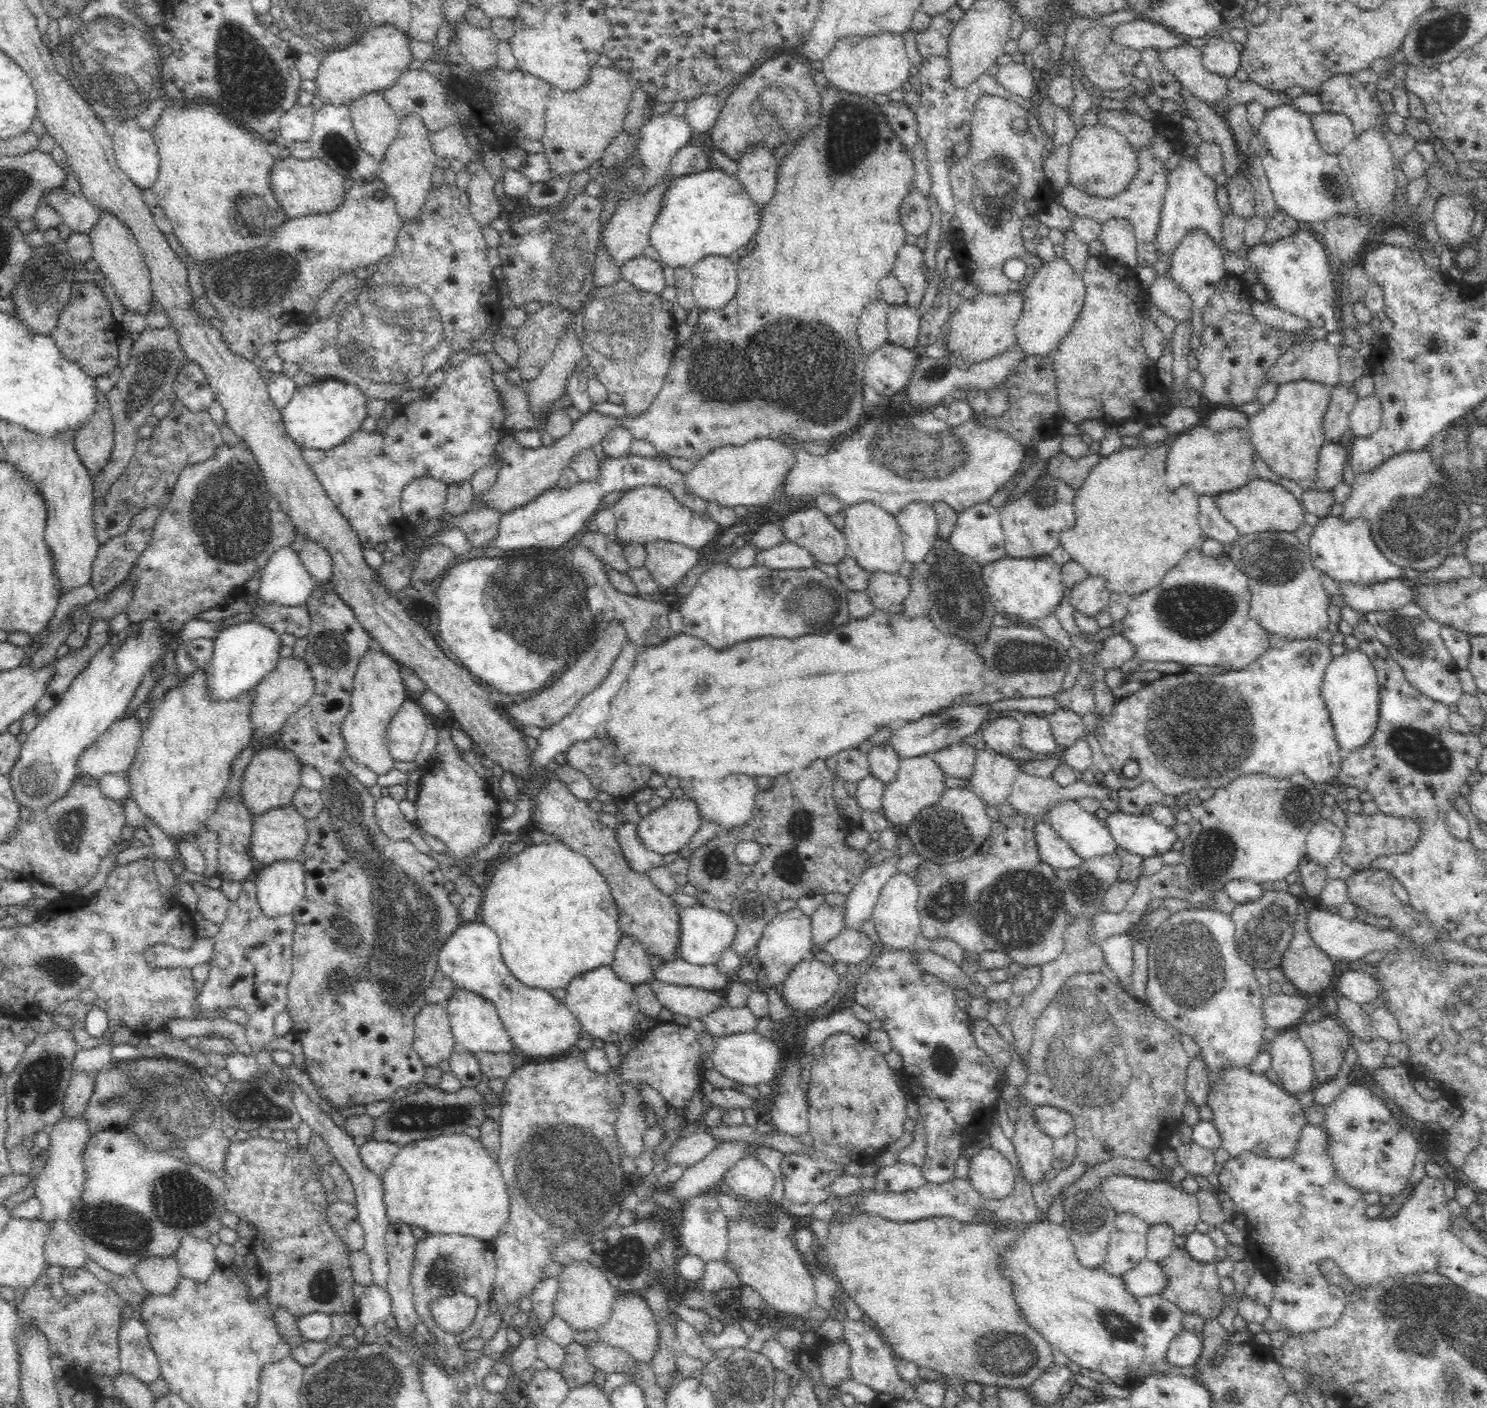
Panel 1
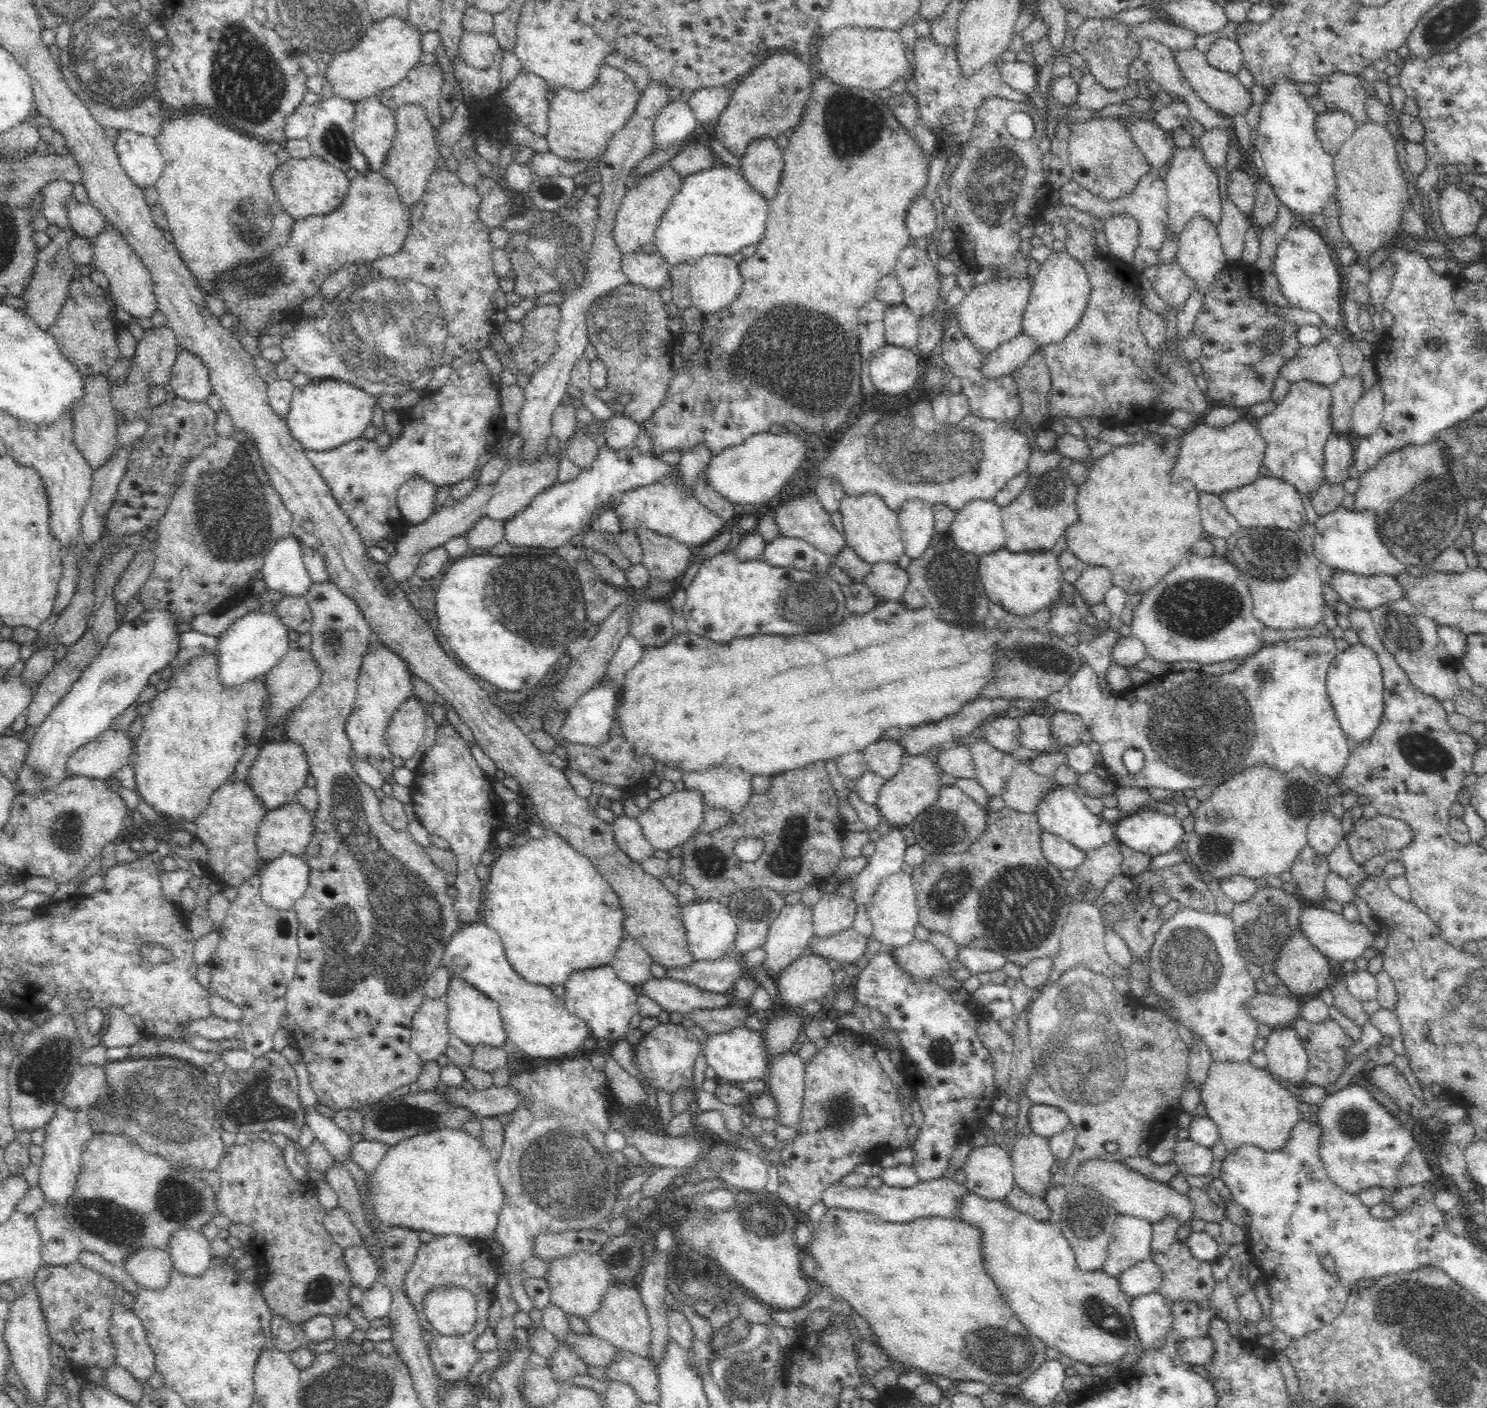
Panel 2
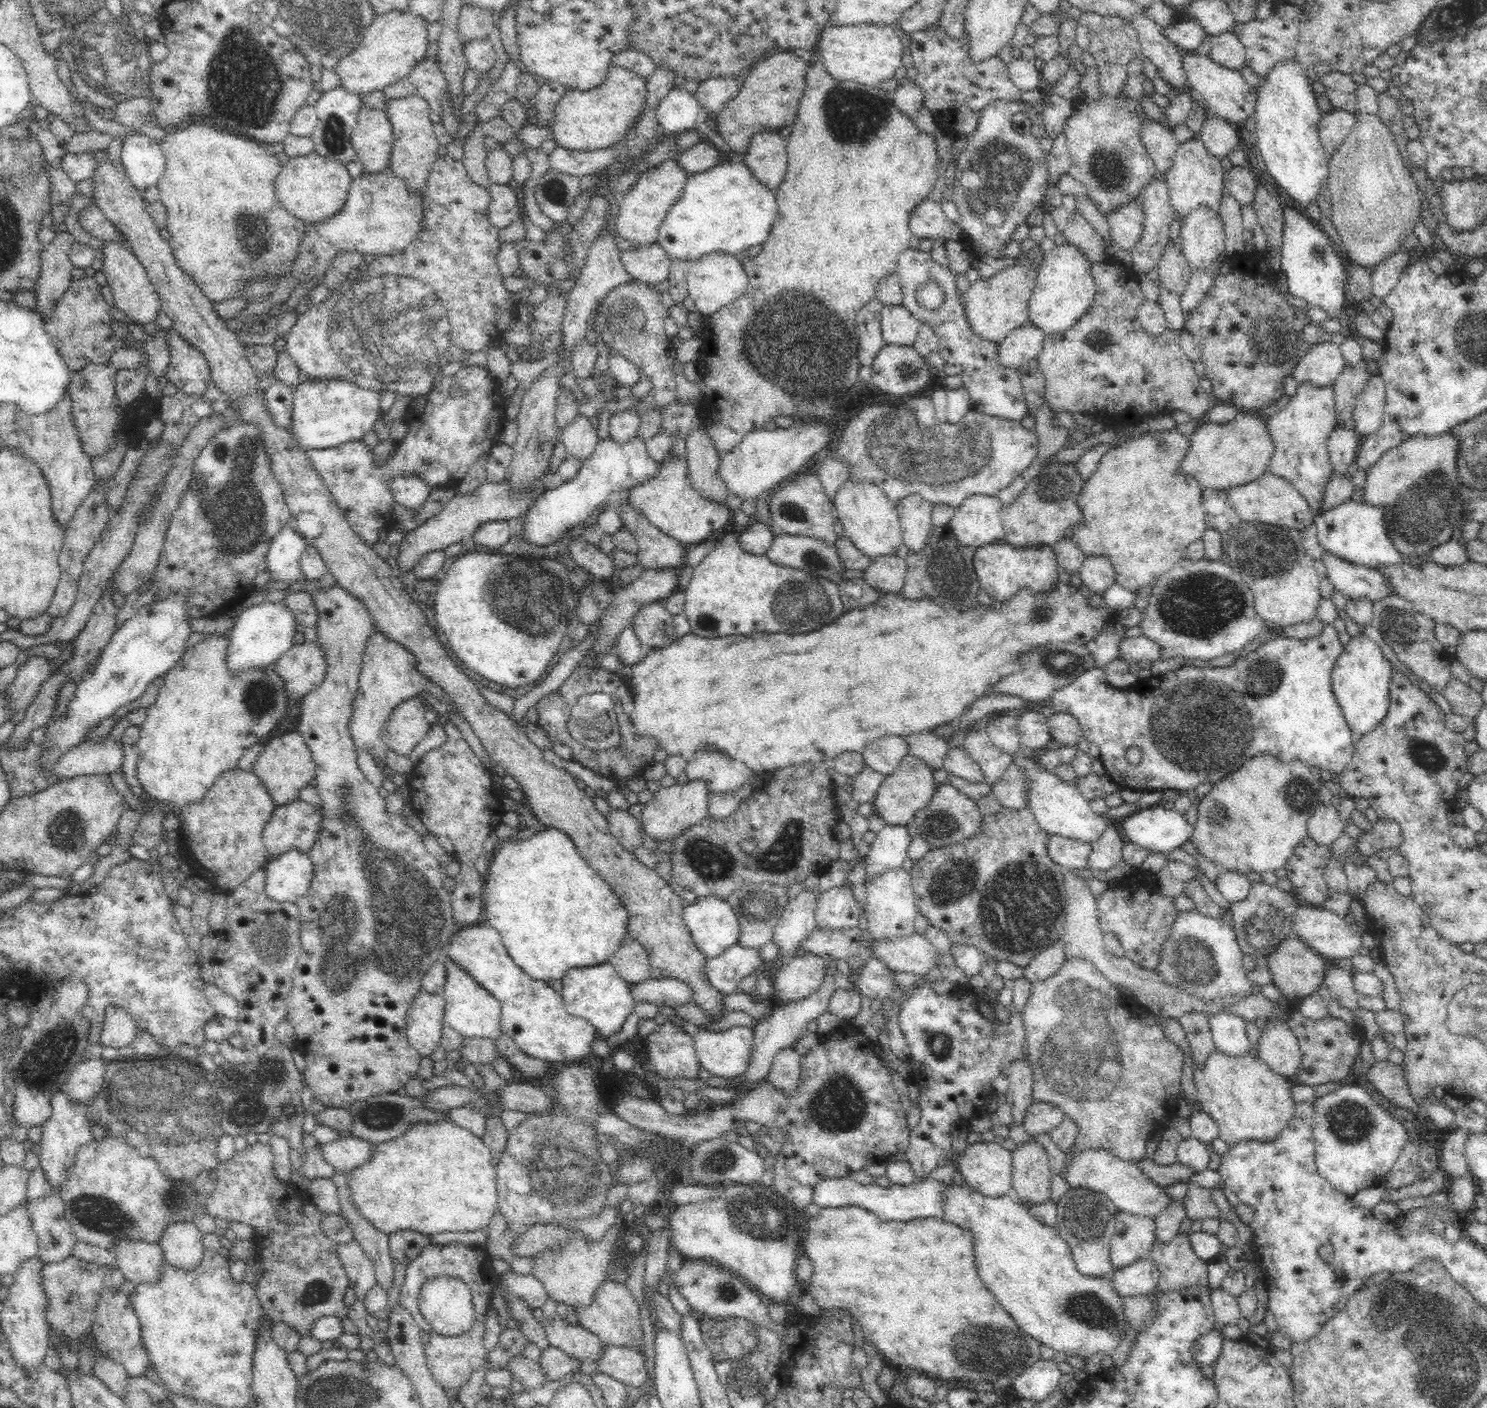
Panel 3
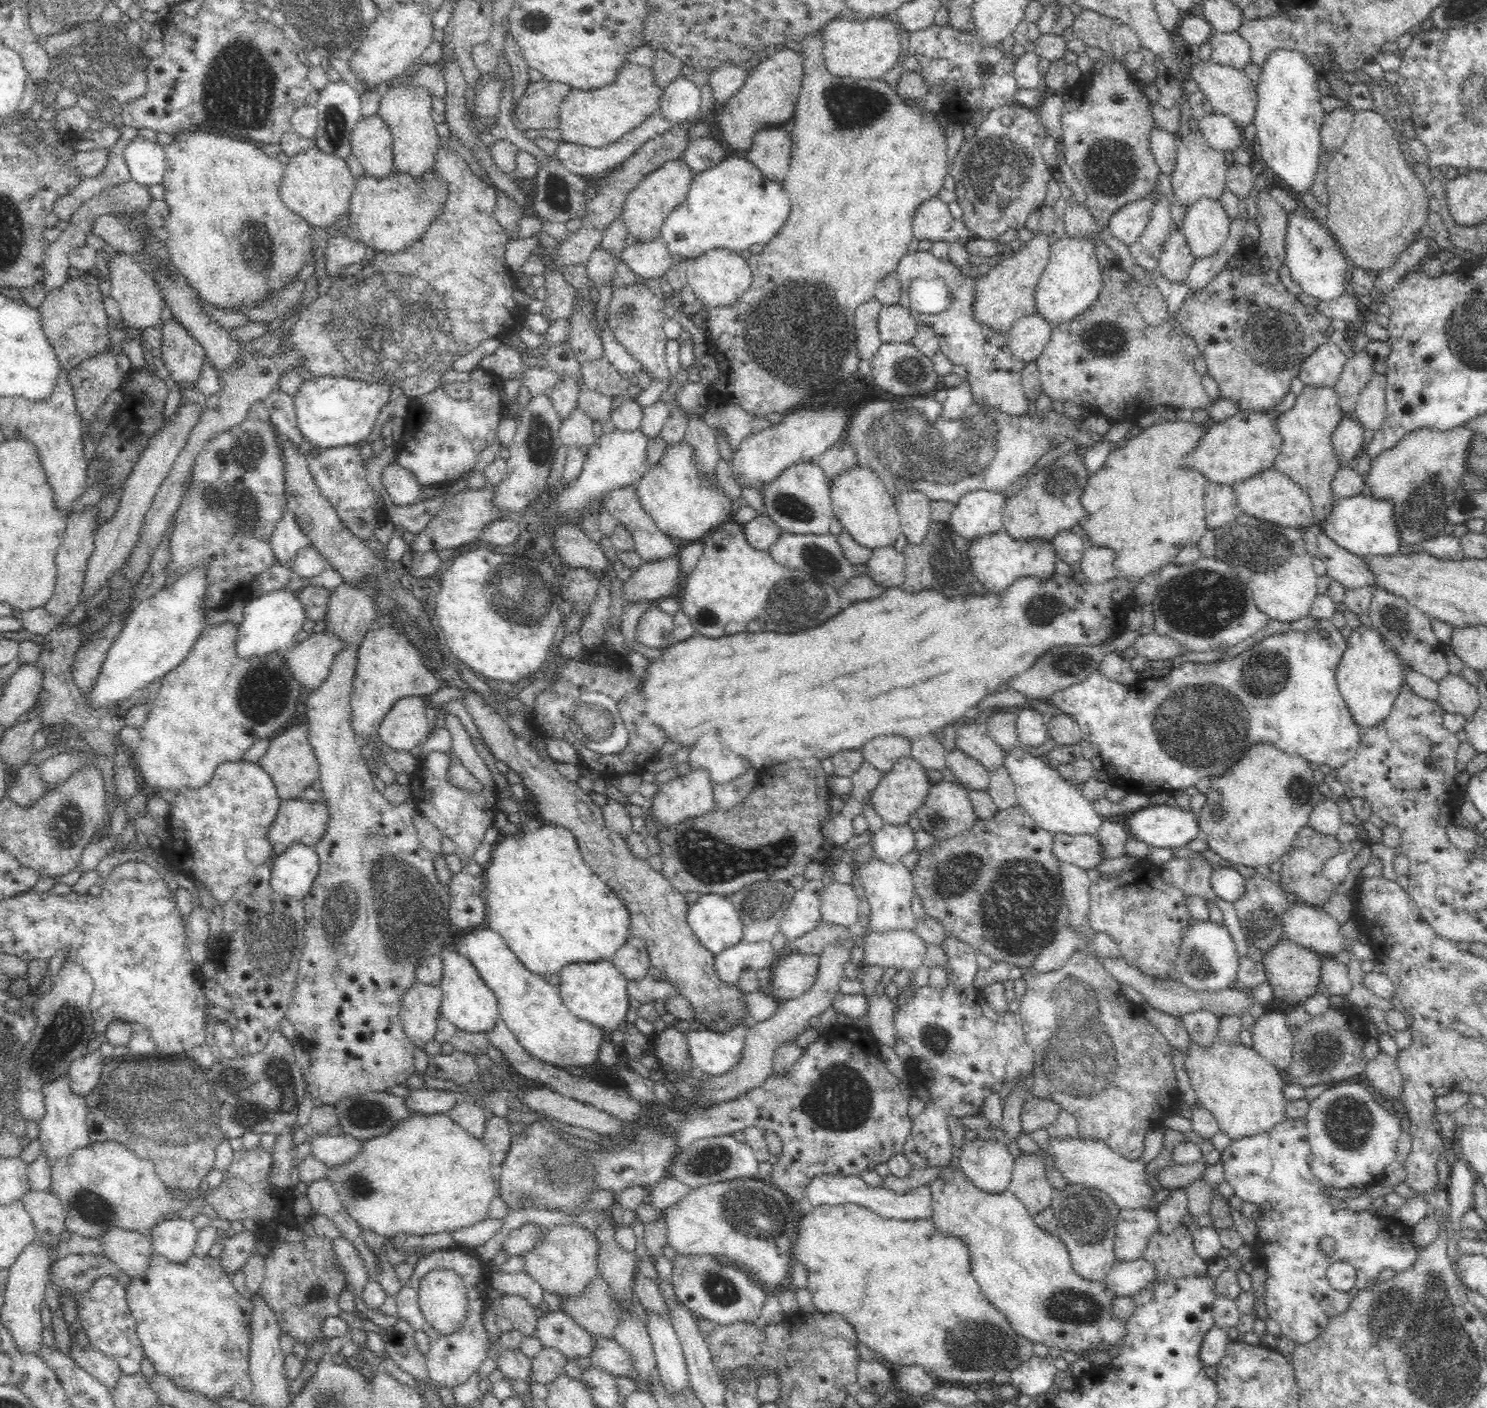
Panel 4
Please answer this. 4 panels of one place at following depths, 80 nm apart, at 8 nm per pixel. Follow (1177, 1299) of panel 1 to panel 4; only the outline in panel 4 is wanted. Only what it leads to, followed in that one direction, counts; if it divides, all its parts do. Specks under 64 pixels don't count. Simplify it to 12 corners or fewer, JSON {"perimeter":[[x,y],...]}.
{"perimeter":[[1187,1223],[1148,1239],[1158,1282],[1207,1274]]}

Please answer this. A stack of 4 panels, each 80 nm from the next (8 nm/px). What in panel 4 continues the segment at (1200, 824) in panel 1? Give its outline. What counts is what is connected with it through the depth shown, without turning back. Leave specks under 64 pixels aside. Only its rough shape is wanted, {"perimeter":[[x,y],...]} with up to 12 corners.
{"perimeter":[[1272,742],[1211,778],[1197,819],[1232,866],[1268,867],[1324,798]]}

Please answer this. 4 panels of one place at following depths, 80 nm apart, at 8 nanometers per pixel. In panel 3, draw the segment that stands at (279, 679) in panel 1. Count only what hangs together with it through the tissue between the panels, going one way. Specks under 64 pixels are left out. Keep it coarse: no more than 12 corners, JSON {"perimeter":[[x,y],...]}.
{"perimeter":[[294,643],[273,663],[288,701],[323,681],[323,650]]}

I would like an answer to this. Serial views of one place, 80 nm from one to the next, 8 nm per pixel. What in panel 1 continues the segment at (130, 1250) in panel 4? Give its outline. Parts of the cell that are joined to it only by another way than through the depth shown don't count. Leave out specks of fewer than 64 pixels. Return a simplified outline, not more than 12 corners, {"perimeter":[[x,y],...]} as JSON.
{"perimeter":[[174,1255],[148,1256],[134,1275],[148,1294],[176,1290],[181,1272]]}

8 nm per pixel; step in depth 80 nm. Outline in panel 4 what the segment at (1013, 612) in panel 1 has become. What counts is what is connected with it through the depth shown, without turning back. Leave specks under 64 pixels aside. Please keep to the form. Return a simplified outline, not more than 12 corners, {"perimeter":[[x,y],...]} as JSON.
{"perimeter":[[1005,529],[968,541],[970,567],[990,592],[1055,572],[1051,541]]}

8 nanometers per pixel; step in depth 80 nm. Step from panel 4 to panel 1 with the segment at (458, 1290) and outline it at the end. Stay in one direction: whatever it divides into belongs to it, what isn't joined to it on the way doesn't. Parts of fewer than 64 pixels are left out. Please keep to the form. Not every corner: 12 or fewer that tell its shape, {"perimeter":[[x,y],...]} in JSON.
{"perimeter":[[463,1292],[438,1296],[430,1315],[447,1333],[464,1332],[478,1299]]}

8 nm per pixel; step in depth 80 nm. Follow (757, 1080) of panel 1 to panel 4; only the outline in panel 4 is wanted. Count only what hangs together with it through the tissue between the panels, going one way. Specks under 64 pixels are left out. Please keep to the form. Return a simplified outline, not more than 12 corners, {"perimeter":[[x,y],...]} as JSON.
{"perimeter":[[749,1026],[685,1034],[692,1064],[712,1076],[734,1070]]}

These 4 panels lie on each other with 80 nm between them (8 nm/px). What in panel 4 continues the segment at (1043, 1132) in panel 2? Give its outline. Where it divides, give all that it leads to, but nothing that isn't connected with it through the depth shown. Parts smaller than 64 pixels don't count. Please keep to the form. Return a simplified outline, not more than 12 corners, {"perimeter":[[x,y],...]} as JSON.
{"perimeter":[[1032,1096],[1022,1104],[1024,1133],[1044,1128],[1059,1104]]}

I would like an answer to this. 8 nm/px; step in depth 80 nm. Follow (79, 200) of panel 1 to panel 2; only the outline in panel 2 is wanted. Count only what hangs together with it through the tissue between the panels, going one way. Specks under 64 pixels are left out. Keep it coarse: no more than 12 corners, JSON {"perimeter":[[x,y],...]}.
{"perimeter":[[66,202],[69,228],[93,239],[108,226],[89,202]]}

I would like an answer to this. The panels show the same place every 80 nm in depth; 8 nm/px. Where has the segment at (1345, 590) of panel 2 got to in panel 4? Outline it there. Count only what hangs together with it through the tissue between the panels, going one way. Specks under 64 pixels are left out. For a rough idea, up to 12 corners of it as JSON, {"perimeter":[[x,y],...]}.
{"perimeter":[[1323,532],[1319,557],[1331,580],[1346,590],[1378,588],[1362,557]]}

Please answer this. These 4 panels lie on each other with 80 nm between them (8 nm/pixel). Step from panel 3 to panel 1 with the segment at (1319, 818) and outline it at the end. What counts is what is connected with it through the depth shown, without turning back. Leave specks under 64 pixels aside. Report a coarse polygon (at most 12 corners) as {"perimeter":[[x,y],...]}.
{"perimeter":[[1320,818],[1306,838],[1307,856],[1328,866],[1340,856],[1343,831]]}

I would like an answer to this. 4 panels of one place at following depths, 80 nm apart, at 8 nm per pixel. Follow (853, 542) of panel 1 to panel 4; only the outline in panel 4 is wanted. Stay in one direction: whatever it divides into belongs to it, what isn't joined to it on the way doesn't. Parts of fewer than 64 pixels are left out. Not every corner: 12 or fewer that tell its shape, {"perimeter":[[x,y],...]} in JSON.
{"perimeter":[[876,472],[830,483],[835,518],[860,546],[892,547],[901,522]]}

